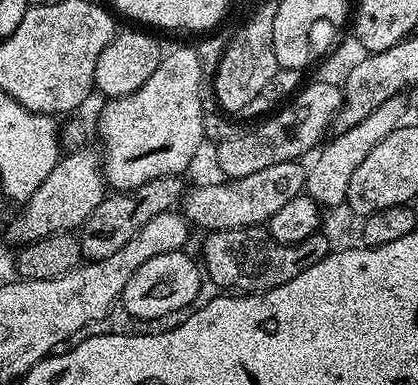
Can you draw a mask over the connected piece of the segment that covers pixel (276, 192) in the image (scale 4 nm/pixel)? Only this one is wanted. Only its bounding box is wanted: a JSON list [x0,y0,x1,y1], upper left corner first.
[180,160,307,231]

